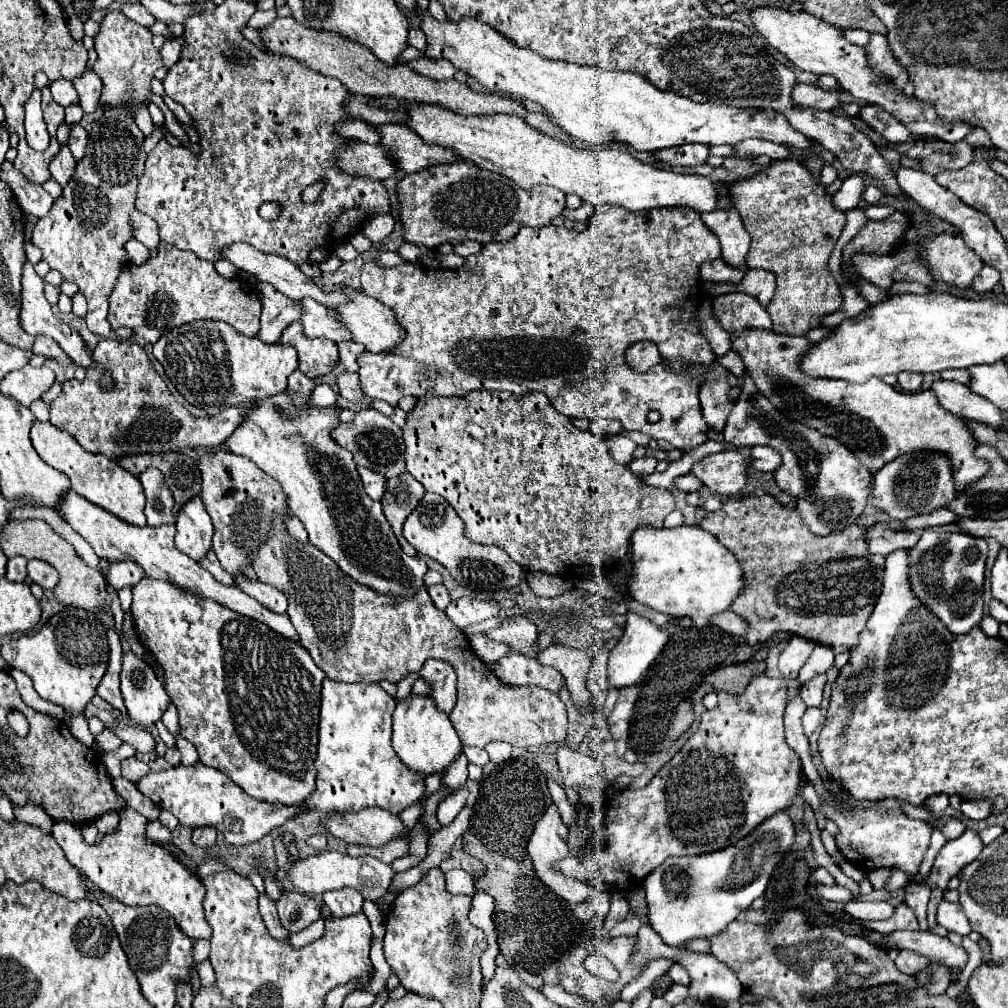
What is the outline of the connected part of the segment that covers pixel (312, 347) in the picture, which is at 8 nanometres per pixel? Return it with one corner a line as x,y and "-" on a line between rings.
300,321
288,325
280,337
282,345
292,345
298,351
298,369
310,379
332,373
338,365
338,347
328,339
308,339
302,333

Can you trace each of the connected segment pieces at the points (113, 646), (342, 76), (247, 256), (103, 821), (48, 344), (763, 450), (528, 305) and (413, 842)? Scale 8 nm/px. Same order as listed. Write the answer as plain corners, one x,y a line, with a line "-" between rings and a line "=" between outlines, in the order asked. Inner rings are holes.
108,629
108,641
110,641
110,663
108,663
108,671
102,677
100,685
98,685
98,695
108,701
114,709
118,709
120,713
126,715
126,707
122,701
122,693
120,693
120,669
122,669
122,645
118,635
=
294,17
276,19
272,25
260,29
266,51
278,53
278,55
290,55
310,67
316,73
336,77
350,93
356,95
368,95
368,97
384,97
384,95
396,95
398,99
414,99
422,103
440,103
442,107
460,113
460,115
496,115
496,113
508,113
522,117
530,127
538,129
540,133
546,133
548,137
554,137
558,141
566,141
566,145
572,145
572,139
558,127
554,121
550,121
544,113
528,111
520,105
518,99
502,97
496,93
478,93
470,89
464,83
458,81
434,81
430,77
422,77
420,73
414,73
408,65
386,65
384,61
378,61
366,49
364,45
354,45
350,41
342,41
338,33
318,33
318,29
310,29
306,25
298,25
=
234,243
234,245
228,245
226,249
222,249
222,259
228,259
230,263
234,263
238,269
254,275
258,281
268,281
272,283
280,293
284,293
286,297
290,299
304,299
304,297
310,297
322,305
340,305
342,301
346,301
344,293
324,293
310,277
306,277
292,261
288,261
286,257
280,257
280,255
270,255
270,253
262,253
260,249
254,249
252,245
244,245
244,243
=
106,813
106,815
102,815
100,819
96,819
96,827
98,827
98,831
102,833
102,835
106,835
106,833
114,833
114,829
118,827
118,821
120,821
120,815
118,813
=
36,337
36,343
32,347
32,353
38,353
38,355
44,355
44,357
50,357
50,359
56,359
60,367
70,367
72,365
72,359
60,349
58,343
54,343
50,337
=
758,445
750,451
750,463
752,463
752,469
756,469
756,471
762,471
762,473
774,471
780,463
780,453
770,447
=
600,205
600,207
596,207
594,215
590,217
588,227
580,233
574,231
574,229
570,231
566,227
554,227
554,225
546,225
546,227
540,227
540,229
522,227
518,231
518,235
512,237
510,241
484,245
478,255
466,257
464,263
458,269
430,269
430,267
420,267
418,263
402,263
398,267
382,269
374,261
370,261
362,267
362,291
366,295
378,299
380,303
384,303
386,307
390,307
394,311
394,317
396,317
398,325
406,331
406,337
400,345
396,345
388,353
364,351
358,357
358,367
360,367
358,375
360,375
362,393
372,397
372,399
384,399
392,407
396,407
396,401
400,397
416,397
416,399
418,397
430,397
430,395
434,395
434,397
458,397
458,395
466,395
470,391
480,391
480,389
508,391
508,393
514,393
514,395
530,393
530,391
542,391
550,399
550,403
566,417
572,417
572,419
574,417
616,419
628,431
640,431
640,433
650,435
652,439
664,439
680,451
690,451
690,449
702,445
706,441
706,433
708,433
708,425
702,417
700,401
698,401
698,389
700,389
702,377
694,377
690,373
678,375
676,371
670,371
668,363
682,361
688,367
700,367
700,369
716,363
716,357
714,357
708,341
700,333
700,323
698,323
698,317
696,317
696,309
702,303
700,265
704,261
714,261
718,257
720,257
720,243
718,243
716,235
702,223
700,215
694,209
678,207
678,209
650,209
650,211
642,211
642,213
628,213
622,207
-
638,341
656,343
664,363
654,365
646,373
636,373
634,369
624,365
626,349
632,343
638,343
-
570,383
574,385
574,389
568,389
-
652,409
658,409
662,413
662,419
656,425
648,423
648,419
646,419
648,411
652,411
=
418,821
410,834
410,851
408,855
404,855
402,859
396,859
396,861
392,863
392,867
394,867
396,873
400,873
400,871
408,871
408,869
416,867
416,865
422,863
422,859
426,857
428,841
432,835
430,829
428,829
422,821

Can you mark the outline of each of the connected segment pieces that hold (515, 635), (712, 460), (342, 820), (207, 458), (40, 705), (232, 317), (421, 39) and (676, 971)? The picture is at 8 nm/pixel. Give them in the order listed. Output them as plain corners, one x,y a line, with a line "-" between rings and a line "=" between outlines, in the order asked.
524,615
520,617
508,617
506,623
487,632
490,639
500,643
506,643
510,651
522,653
526,657
538,657
538,629
534,623
530,623
=
722,451
698,461
692,473
718,495
732,497
746,485
746,461
738,451
=
362,809
348,811
346,815
332,815
324,827
346,844
366,845
366,847
382,847
392,839
408,835
406,825
392,813
384,809
=
224,449
204,453
200,457
198,469
202,475
200,497
214,523
214,553
230,575
244,573
250,567
250,551
254,551
258,543
264,541
272,517
278,515
284,519
288,513
286,495
282,495
280,485
250,459
=
10,669
10,675
14,677
14,681
18,685
18,691
20,691
22,699
24,699
24,703
28,703
30,707
34,707
34,709
38,709
42,713
48,713
48,715
52,715
56,719
64,719
64,709
62,707
56,707
52,703
46,703
44,699
40,699
38,693
34,691
34,687
32,687
32,681
22,671
=
162,241
156,257
138,267
126,265
110,293
110,327
130,327
134,335
148,343
156,343
170,329
196,319
218,319
232,325
238,333
254,337
260,329
258,289
244,283
242,277
224,279
212,263
=
410,29
410,33
408,33
408,45
424,51
424,47
426,47
426,35
424,35
424,31
422,29
=
678,963
668,971
668,975
670,975
676,983
680,983
680,985
690,985
690,975
688,975
686,969
682,969
682,965
678,965

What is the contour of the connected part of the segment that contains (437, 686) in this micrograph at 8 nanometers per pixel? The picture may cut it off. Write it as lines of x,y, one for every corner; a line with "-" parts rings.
438,659
426,661
426,665
420,669
420,679
424,679
430,685
430,697
442,709
446,715
456,705
456,673
450,665

